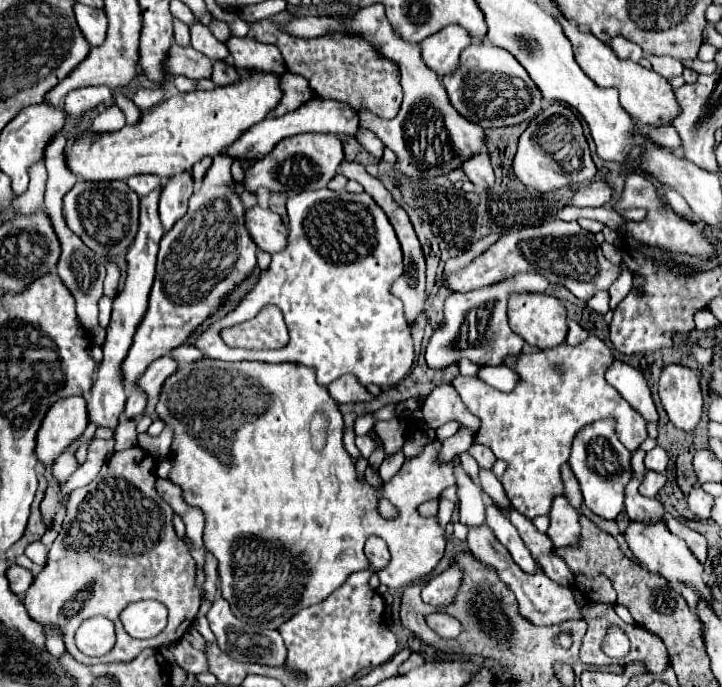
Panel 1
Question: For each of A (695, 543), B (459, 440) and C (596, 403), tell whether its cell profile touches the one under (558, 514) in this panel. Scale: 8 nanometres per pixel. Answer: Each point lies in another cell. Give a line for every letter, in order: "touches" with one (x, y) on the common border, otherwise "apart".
A: apart
B: apart
C: touches (551, 503)

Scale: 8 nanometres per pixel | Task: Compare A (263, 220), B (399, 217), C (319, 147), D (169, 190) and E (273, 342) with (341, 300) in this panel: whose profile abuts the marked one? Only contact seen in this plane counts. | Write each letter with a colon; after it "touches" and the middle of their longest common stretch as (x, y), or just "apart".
A: touches (286, 242)
B: touches (400, 251)
C: touches (306, 190)
D: apart
E: touches (260, 349)

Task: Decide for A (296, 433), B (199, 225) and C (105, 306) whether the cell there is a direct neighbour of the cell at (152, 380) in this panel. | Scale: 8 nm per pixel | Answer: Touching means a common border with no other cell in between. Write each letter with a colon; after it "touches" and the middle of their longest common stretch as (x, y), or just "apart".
A: touches (165, 381)
B: touches (151, 363)
C: apart

